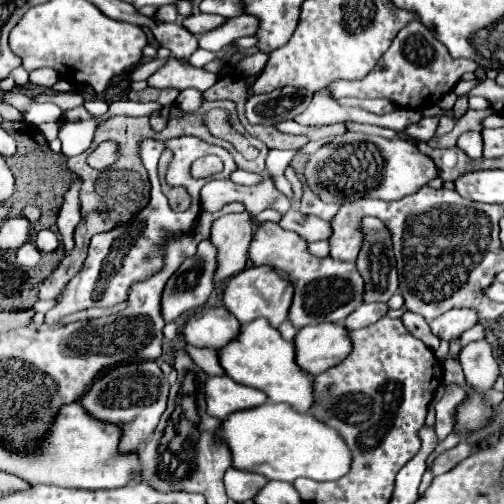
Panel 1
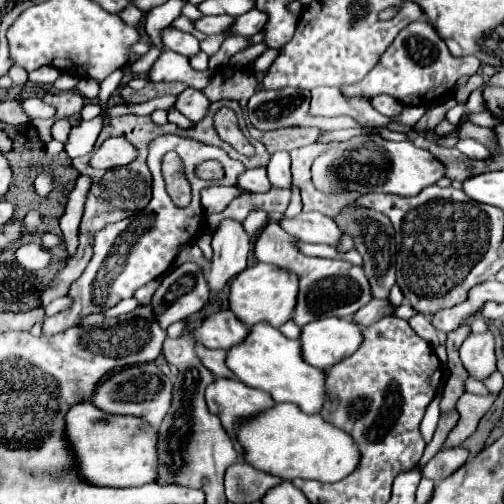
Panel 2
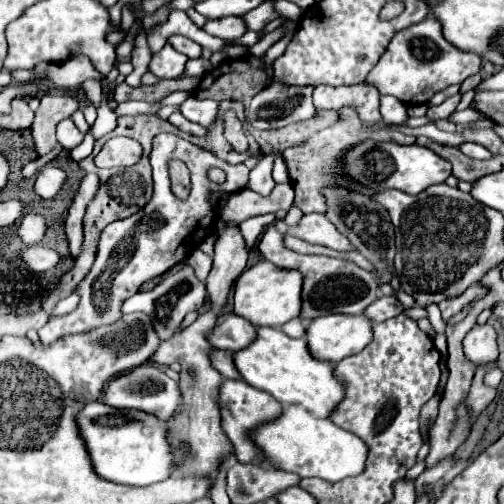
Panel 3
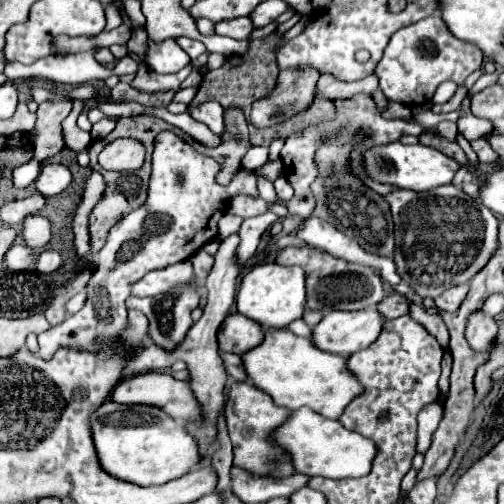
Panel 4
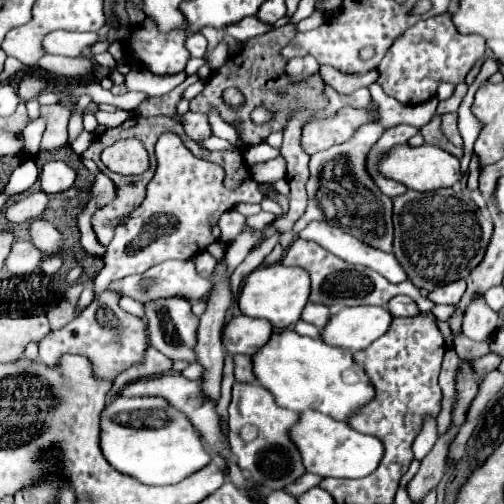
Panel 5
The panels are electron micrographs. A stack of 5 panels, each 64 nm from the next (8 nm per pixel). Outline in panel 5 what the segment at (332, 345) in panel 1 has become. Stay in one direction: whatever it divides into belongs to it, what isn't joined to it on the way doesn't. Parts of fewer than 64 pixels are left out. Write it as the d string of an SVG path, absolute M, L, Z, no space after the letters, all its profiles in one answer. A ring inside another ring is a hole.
M384 306L342 308L330 316L320 338L336 348L364 350L388 330L390 320L392 316Z

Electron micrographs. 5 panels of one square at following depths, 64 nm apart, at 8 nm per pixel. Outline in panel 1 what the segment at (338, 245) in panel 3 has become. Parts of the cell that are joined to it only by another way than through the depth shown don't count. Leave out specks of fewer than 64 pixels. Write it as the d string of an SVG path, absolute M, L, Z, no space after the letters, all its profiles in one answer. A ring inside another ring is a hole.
M288 210L282 220L280 226L284 230L292 230L296 234L300 234L306 242L316 242L316 240L326 240L330 236L330 224L326 220L320 220L316 216L306 216L298 210Z

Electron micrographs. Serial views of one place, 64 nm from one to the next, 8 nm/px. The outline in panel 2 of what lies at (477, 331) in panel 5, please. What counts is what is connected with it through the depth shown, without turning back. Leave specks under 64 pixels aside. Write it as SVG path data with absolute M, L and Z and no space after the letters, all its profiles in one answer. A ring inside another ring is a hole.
M490 332L470 334L460 348L462 364L470 378L484 382L492 372L496 372L494 338Z

